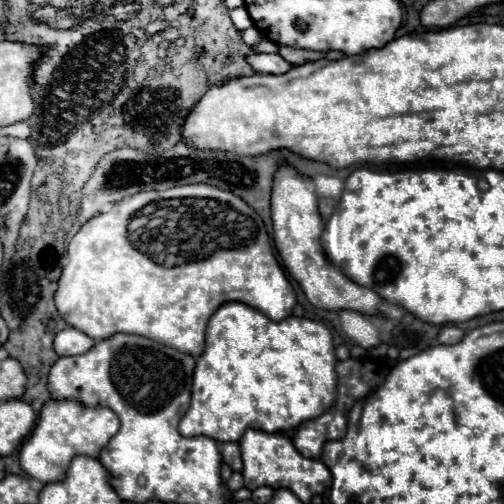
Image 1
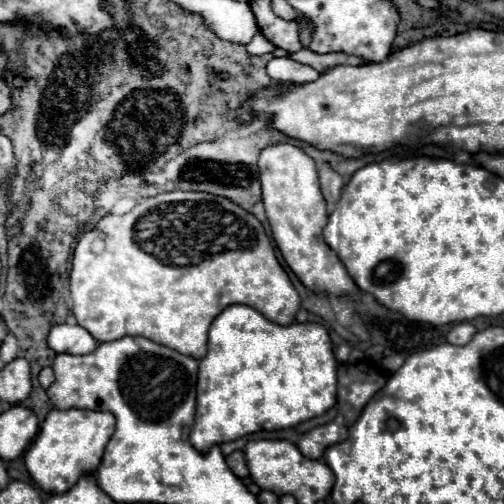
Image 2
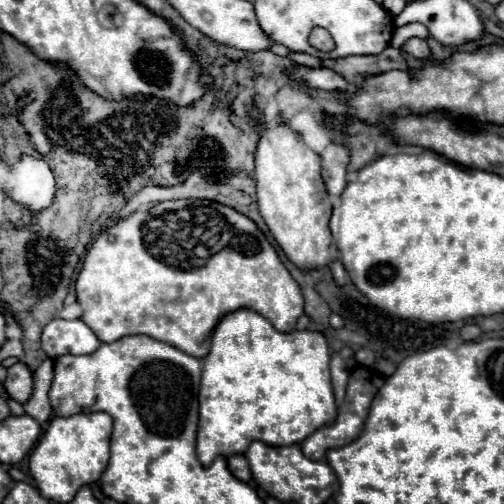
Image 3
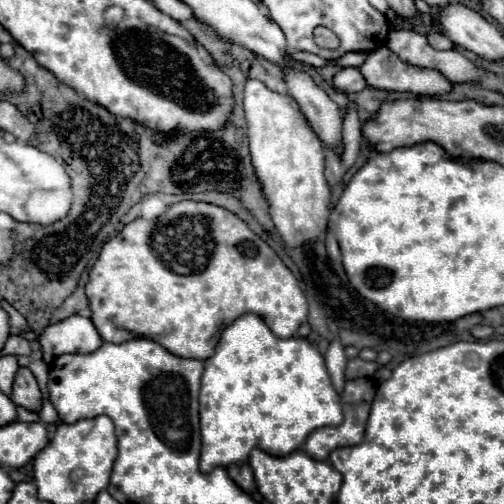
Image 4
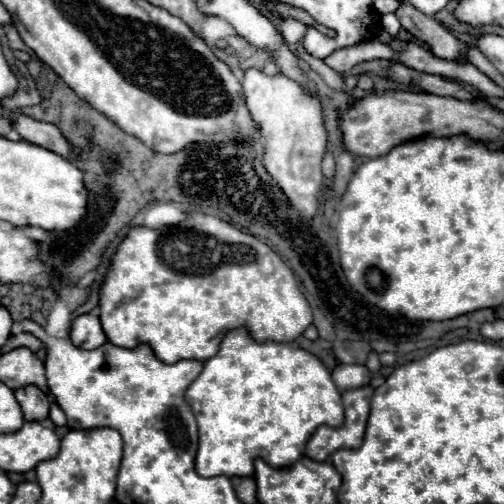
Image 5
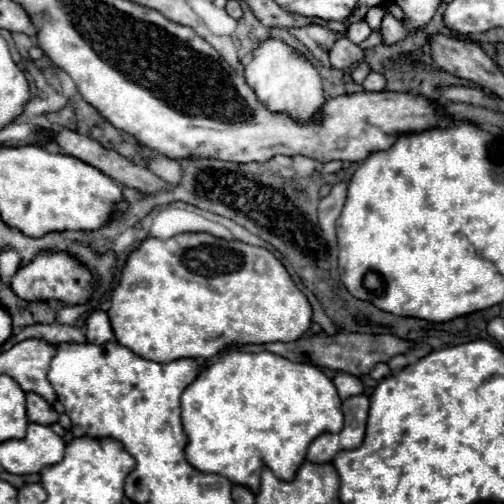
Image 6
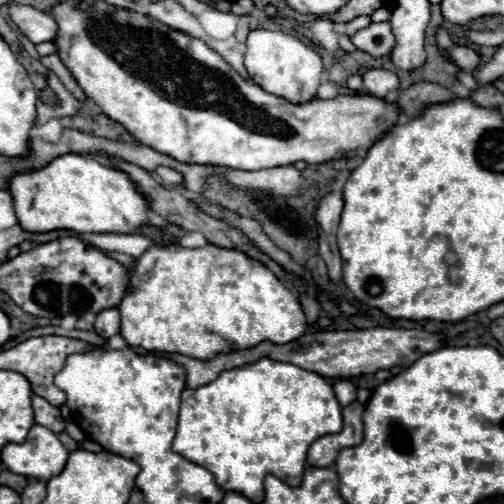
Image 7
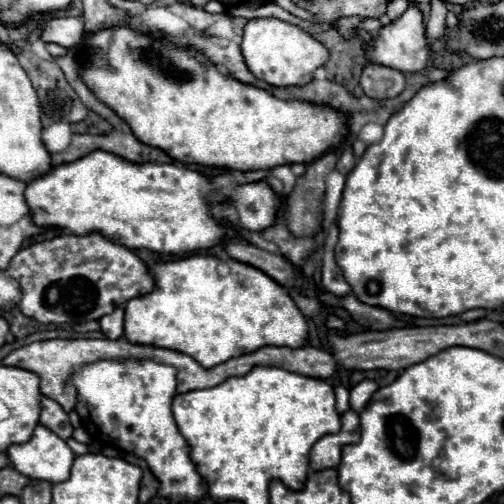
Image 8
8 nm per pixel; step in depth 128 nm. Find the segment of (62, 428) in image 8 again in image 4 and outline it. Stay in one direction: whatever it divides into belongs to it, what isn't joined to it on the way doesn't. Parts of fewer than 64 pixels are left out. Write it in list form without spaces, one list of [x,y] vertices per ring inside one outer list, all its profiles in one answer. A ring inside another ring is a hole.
[[[20,368],[16,372],[16,378],[14,378],[14,388],[12,388],[12,402],[18,404],[18,406],[24,406],[26,410],[40,410],[40,400],[42,400],[42,394],[40,394],[40,388],[38,388],[38,382],[34,378],[34,374],[30,372],[30,368]]]

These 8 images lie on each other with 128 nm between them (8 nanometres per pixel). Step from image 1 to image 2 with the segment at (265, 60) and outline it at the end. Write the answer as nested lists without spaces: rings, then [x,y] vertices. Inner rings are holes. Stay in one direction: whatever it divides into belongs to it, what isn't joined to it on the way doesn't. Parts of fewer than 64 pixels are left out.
[[[272,58],[266,64],[266,74],[282,84],[304,84],[308,80],[316,80],[318,72],[314,68],[308,68],[300,62],[294,62],[290,58]]]

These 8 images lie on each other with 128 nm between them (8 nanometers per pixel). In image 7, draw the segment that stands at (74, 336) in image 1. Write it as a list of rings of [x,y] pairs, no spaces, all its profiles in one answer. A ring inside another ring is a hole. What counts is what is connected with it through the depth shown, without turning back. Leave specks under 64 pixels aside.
[[[106,308],[96,316],[94,332],[98,336],[102,336],[104,340],[108,340],[114,334],[118,334],[118,330],[120,330],[120,314],[118,314],[116,308]]]

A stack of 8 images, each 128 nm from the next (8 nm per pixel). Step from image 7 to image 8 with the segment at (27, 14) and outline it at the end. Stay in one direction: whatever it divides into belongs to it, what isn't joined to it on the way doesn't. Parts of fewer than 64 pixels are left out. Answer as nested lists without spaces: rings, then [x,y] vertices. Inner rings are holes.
[[[48,18],[42,20],[40,26],[40,38],[44,42],[56,42],[64,48],[78,46],[84,34],[84,22],[80,18]]]

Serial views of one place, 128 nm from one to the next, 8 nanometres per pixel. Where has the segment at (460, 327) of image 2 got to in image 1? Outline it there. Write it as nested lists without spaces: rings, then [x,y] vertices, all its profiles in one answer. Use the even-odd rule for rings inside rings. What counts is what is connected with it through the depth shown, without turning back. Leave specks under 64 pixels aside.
[[[444,326],[438,332],[438,342],[440,344],[456,344],[456,340],[460,340],[464,336],[464,332],[456,326]]]

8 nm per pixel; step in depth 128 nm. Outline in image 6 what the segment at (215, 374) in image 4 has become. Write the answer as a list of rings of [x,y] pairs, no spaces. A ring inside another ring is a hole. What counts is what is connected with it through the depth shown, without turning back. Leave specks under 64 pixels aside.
[[[236,346],[224,348],[184,390],[182,422],[188,434],[186,460],[200,472],[226,476],[234,484],[242,484],[254,492],[260,486],[260,472],[268,466],[280,480],[292,480],[296,468],[304,462],[310,442],[322,432],[340,432],[342,400],[332,380],[314,364],[292,362],[272,352],[244,352]]]

